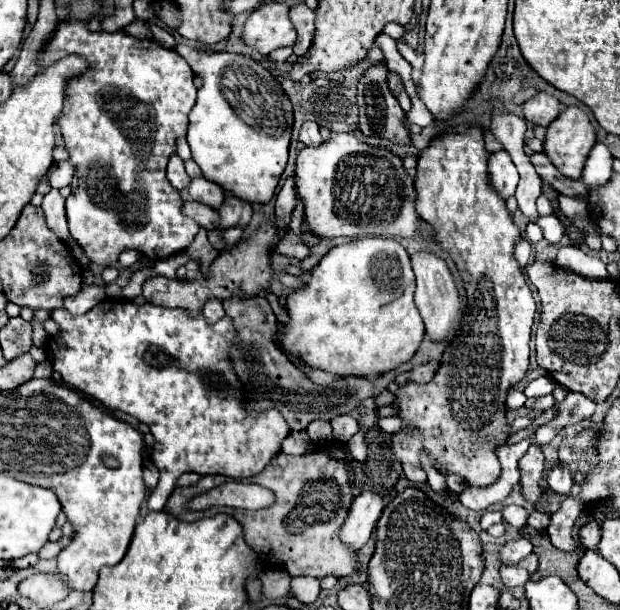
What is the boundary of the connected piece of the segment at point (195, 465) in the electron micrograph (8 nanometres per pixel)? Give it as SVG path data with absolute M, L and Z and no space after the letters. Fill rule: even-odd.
M106 299L84 315L70 315L64 309L56 309L52 319L60 325L62 333L50 337L46 355L52 367L62 375L70 387L98 399L108 409L120 409L140 421L150 421L150 431L156 439L152 461L160 471L160 483L148 500L148 509L164 510L170 493L176 487L176 479L182 473L220 473L232 479L246 479L264 471L274 455L280 453L282 441L290 435L286 419L276 409L248 413L242 381L234 371L230 359L230 345L236 337L236 327L230 317L222 317L216 323L208 323L202 311L196 315L186 309L170 309L150 303L134 303L120 299Z

